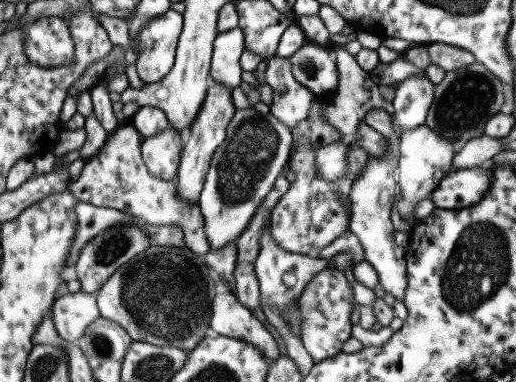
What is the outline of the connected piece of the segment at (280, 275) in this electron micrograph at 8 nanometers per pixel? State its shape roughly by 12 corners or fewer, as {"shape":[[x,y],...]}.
{"shape":[[262,230],[258,302],[280,316],[328,259],[286,252]]}

